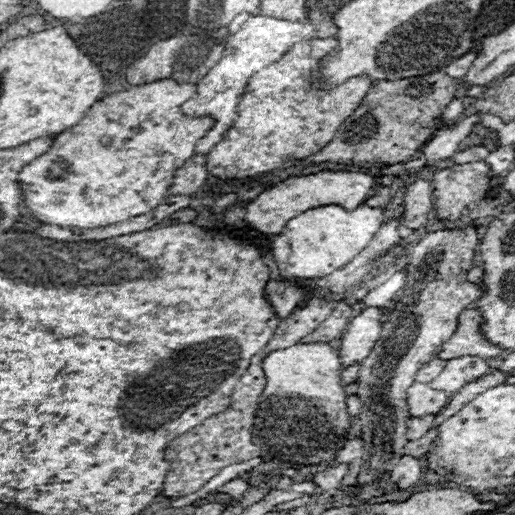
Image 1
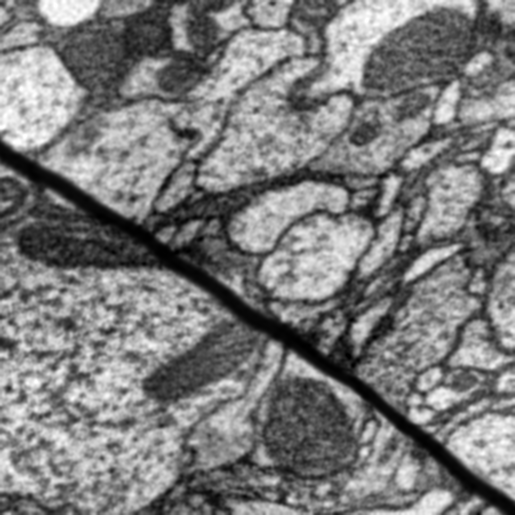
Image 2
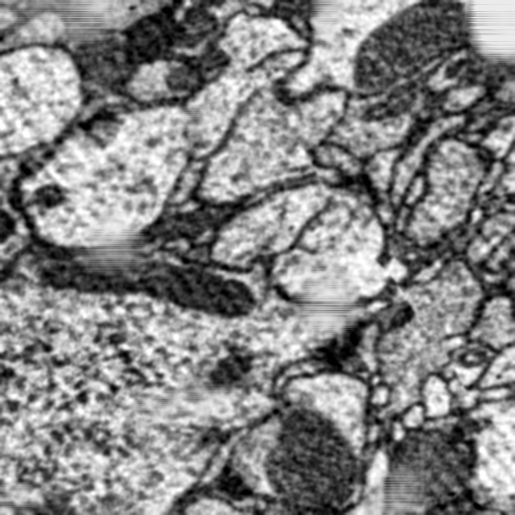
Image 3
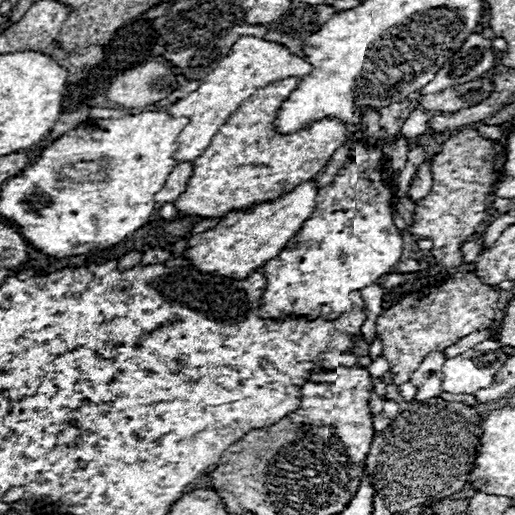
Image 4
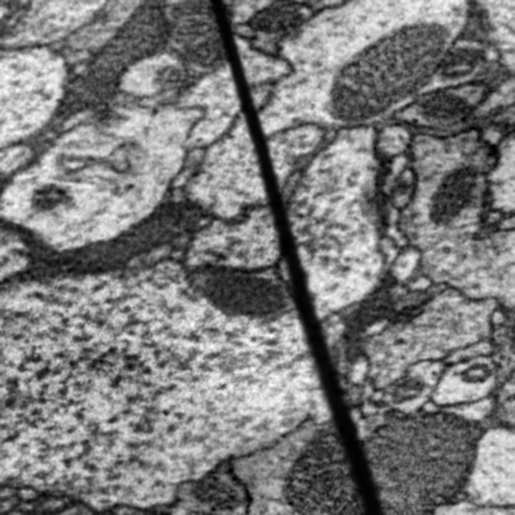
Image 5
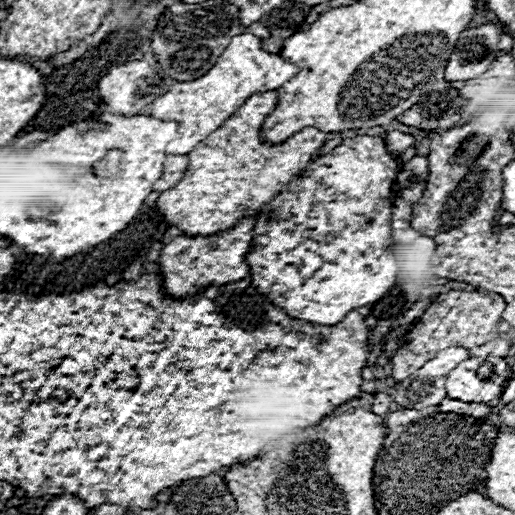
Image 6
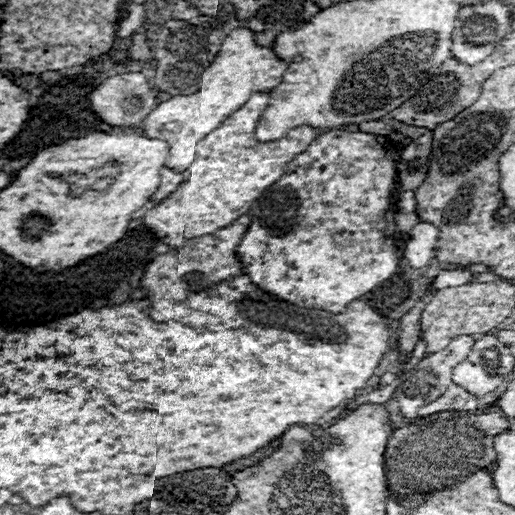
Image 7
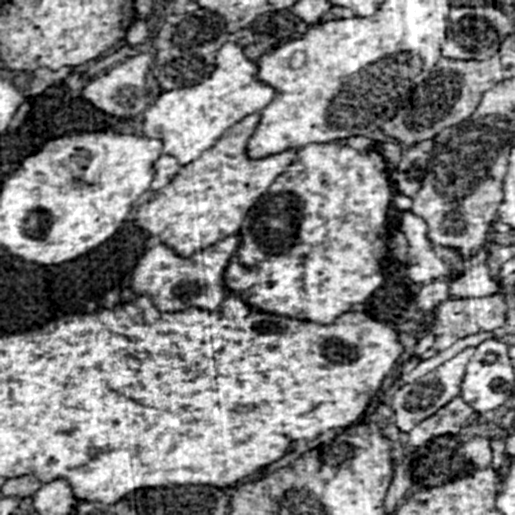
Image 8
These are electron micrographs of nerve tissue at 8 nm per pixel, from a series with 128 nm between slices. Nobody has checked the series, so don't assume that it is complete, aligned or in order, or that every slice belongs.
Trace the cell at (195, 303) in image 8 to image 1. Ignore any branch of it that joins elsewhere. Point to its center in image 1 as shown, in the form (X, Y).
(268, 214)

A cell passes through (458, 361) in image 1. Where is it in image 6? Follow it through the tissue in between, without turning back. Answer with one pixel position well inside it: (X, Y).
(479, 379)

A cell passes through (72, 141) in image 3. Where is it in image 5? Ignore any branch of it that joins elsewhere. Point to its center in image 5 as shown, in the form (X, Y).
(95, 206)

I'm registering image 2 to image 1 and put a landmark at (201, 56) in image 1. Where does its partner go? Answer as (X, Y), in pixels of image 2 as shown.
(193, 67)

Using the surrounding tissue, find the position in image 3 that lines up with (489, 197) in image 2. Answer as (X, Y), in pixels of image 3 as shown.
(487, 181)

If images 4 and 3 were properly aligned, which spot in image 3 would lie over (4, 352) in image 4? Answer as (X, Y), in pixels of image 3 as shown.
(12, 352)

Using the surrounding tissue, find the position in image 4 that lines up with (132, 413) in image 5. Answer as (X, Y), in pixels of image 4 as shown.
(123, 424)

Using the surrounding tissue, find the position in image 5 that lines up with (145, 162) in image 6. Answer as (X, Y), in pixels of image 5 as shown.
(162, 157)

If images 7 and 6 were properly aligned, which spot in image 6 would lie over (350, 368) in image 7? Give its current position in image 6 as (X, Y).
(348, 378)

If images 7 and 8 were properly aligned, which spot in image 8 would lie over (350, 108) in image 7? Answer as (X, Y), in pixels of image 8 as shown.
(348, 118)

